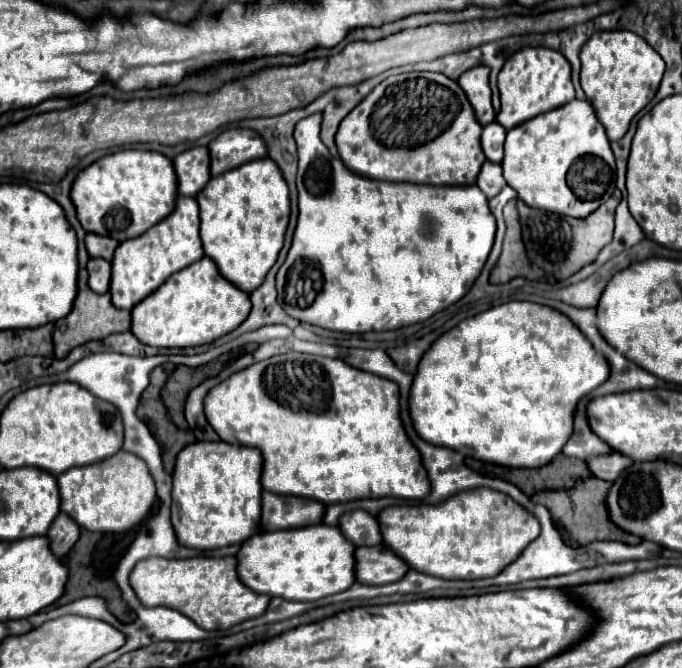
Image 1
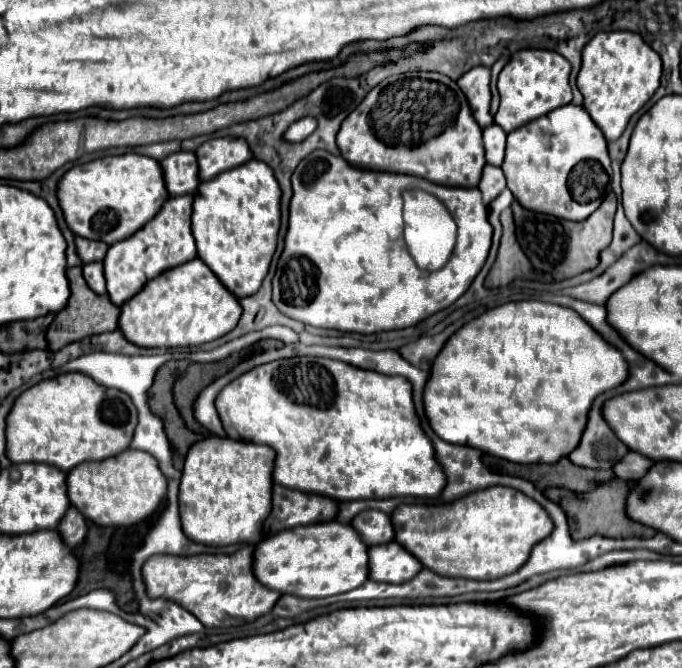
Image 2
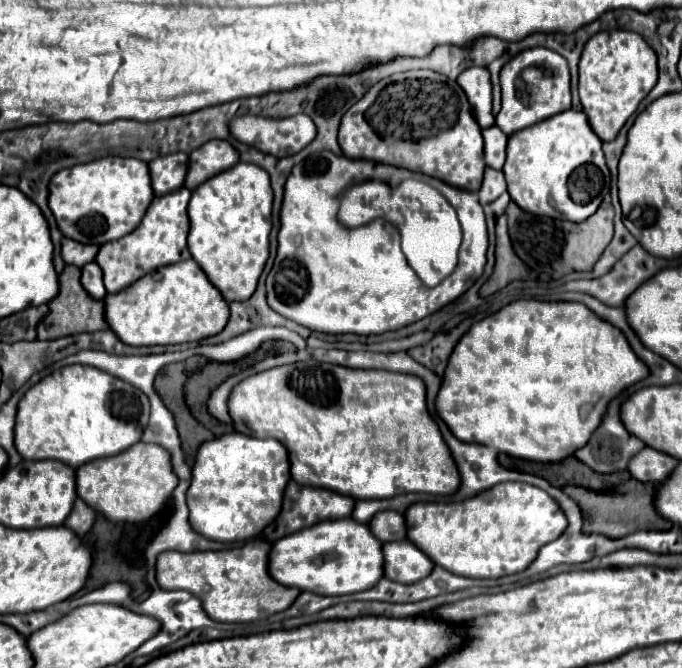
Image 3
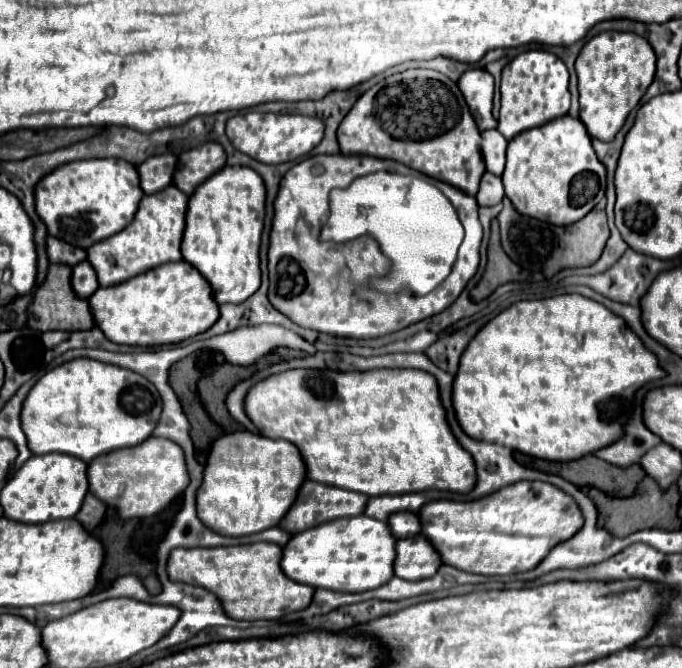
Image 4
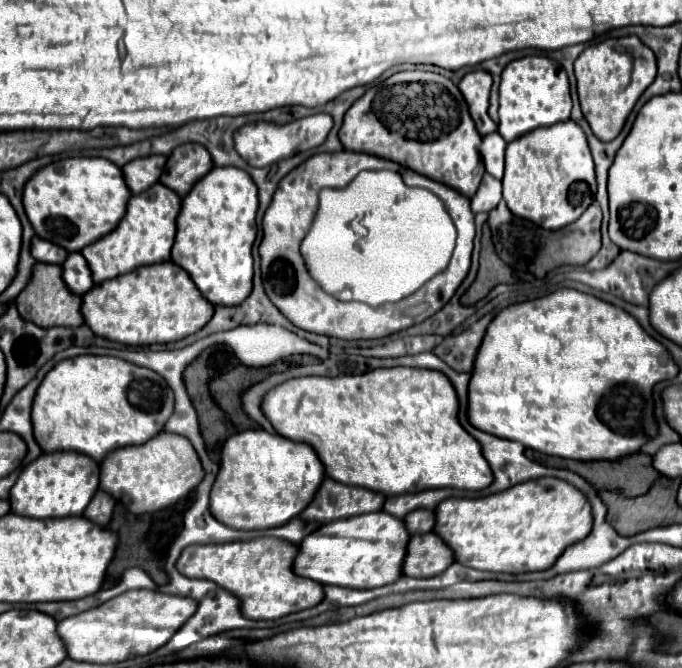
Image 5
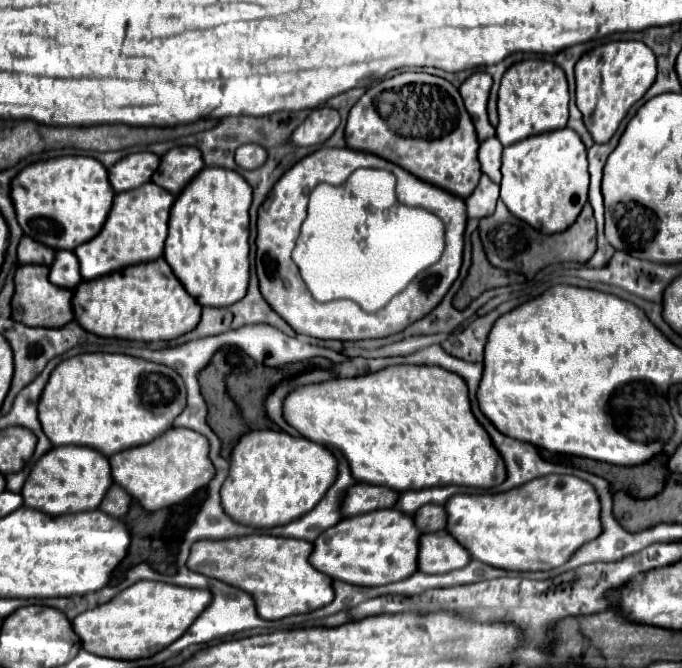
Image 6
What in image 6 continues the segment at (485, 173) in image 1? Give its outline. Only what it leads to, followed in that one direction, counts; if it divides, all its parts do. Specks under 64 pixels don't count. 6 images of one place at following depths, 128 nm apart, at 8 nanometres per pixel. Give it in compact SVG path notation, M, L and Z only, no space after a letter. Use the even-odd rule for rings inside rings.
M482 176L476 190L466 198L466 214L468 218L484 218L490 216L496 208L500 194L500 186L494 184L488 176Z

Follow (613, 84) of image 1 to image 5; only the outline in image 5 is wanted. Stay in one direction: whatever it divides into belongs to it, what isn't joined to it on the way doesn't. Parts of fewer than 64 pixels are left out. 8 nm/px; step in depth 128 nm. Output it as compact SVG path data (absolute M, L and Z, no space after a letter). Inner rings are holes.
M636 36L608 38L600 44L588 46L576 58L574 74L576 74L578 98L580 98L580 106L586 122L590 124L598 140L610 142L620 134L628 114L632 112L642 92L654 82L656 56Z

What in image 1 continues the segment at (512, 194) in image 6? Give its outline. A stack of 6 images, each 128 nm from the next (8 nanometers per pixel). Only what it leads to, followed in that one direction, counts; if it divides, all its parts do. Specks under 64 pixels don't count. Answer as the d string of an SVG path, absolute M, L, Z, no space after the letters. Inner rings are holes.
M572 100L548 114L540 114L512 130L508 130L504 143L504 160L502 160L502 168L504 168L504 178L508 182L508 186L512 186L518 192L518 198L532 208L540 208L540 210L548 210L548 212L556 212L562 216L572 216L572 218L584 218L588 214L592 214L614 190L614 154L610 150L610 142L608 136L604 132L604 126L598 122L592 106L586 100ZM548 136L548 144L550 144L550 152L548 152L548 166L544 168L544 142ZM582 158L582 188L578 188L580 194L574 194L574 188L568 186L568 170L570 166Z

